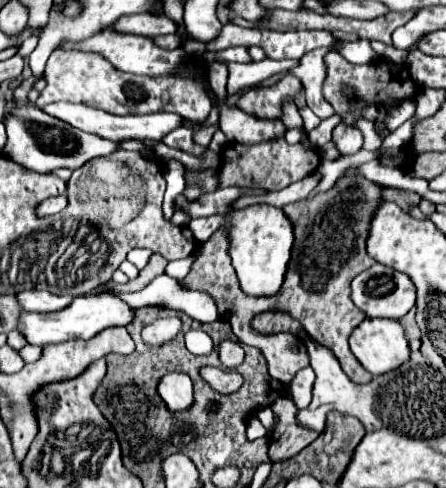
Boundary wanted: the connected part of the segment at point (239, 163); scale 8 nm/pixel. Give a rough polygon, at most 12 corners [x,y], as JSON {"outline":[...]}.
{"outline":[[285,140],[229,144],[221,188],[281,190],[309,176],[315,152]]}

